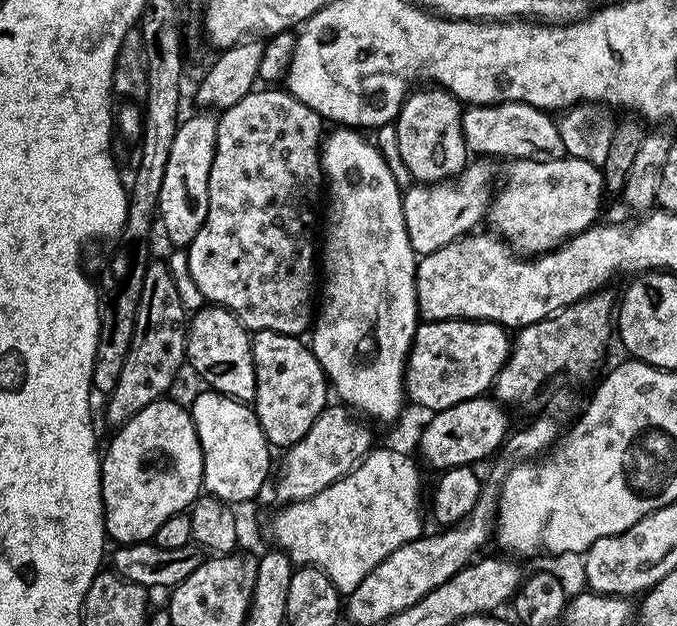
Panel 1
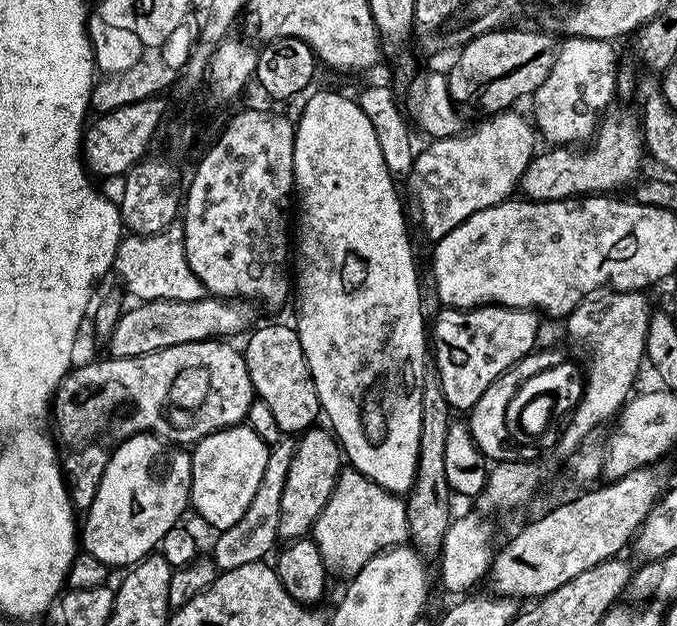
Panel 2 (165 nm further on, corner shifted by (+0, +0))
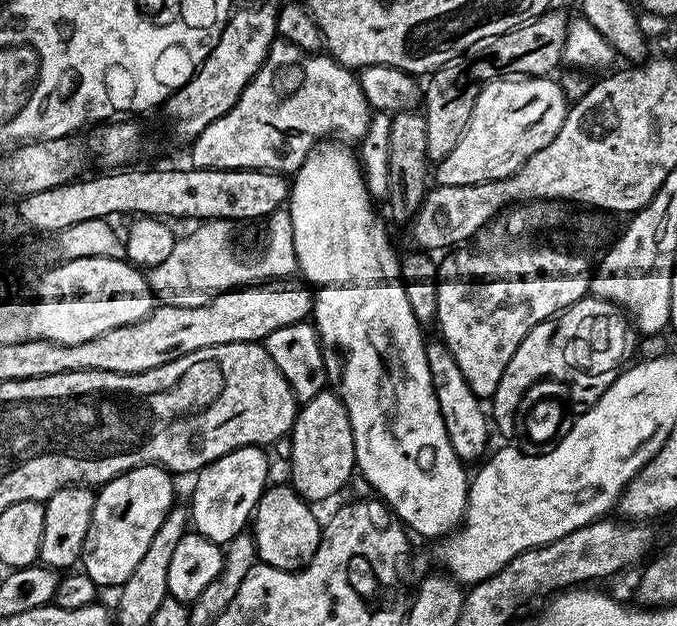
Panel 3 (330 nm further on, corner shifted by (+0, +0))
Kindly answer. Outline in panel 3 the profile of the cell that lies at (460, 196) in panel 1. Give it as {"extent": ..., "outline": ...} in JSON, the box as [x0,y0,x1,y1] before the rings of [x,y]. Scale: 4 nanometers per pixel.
{"extent":[435,76,570,186],"outline":[[[548,76],[505,78],[484,85],[472,104],[472,117],[458,142],[435,165],[435,183],[470,186],[505,180],[558,134],[569,107],[570,100]]]}

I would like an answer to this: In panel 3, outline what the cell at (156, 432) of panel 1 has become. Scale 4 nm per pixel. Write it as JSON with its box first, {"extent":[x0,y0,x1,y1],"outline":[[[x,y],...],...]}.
{"extent":[82,464,174,589],"outline":[[[143,464],[141,468],[132,468],[115,476],[96,492],[96,505],[92,511],[90,530],[86,534],[84,551],[82,553],[82,571],[101,589],[112,588],[126,583],[130,574],[134,574],[134,566],[142,562],[142,554],[154,542],[154,534],[158,534],[158,526],[166,518],[166,514],[174,507],[172,500],[172,480],[168,469],[159,464]]]}

